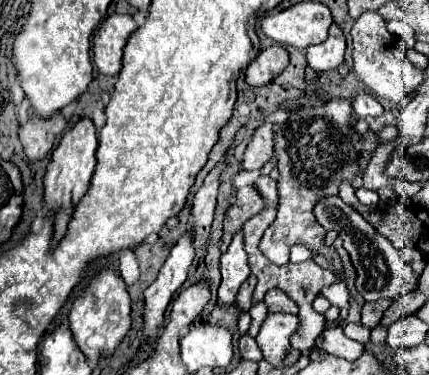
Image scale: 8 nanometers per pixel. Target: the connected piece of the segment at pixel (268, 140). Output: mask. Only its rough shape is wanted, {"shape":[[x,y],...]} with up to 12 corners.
{"shape":[[262,123],[242,159],[262,169],[274,155],[274,125]]}

